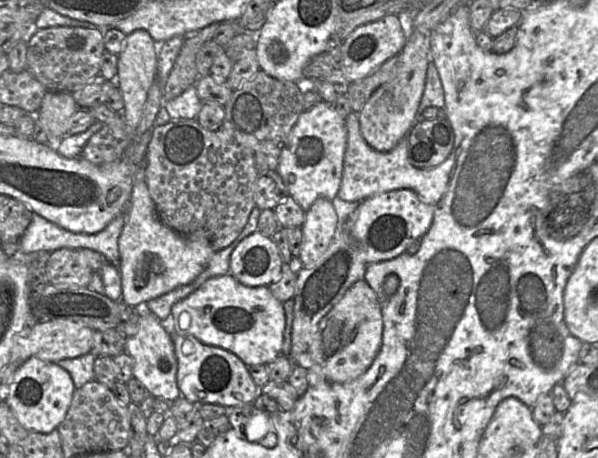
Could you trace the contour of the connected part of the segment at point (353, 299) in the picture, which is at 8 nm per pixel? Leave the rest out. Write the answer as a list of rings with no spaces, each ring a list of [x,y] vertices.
[[[358,280],[318,323],[308,347],[306,361],[316,366],[328,380],[349,383],[363,375],[371,366],[380,351],[382,336],[383,318],[380,302],[366,280]]]

